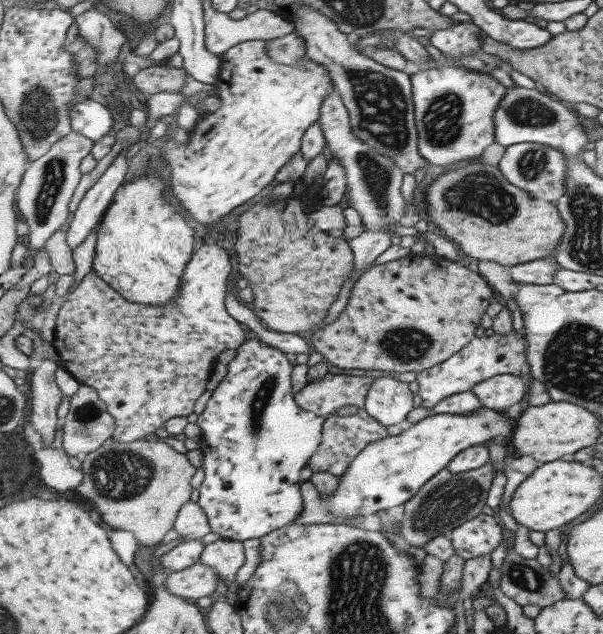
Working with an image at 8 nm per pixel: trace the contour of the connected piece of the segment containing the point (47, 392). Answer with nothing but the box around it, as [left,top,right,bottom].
[30,358,64,449]

